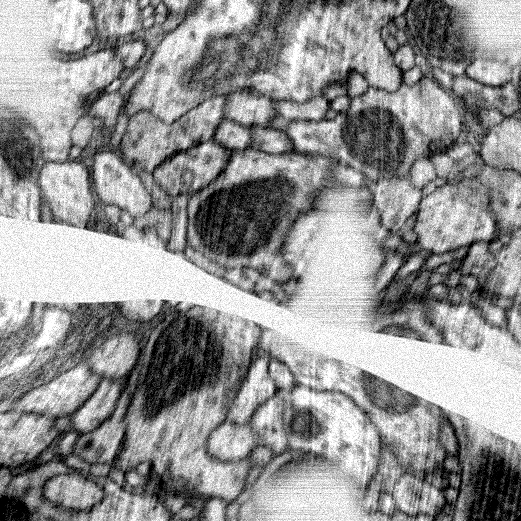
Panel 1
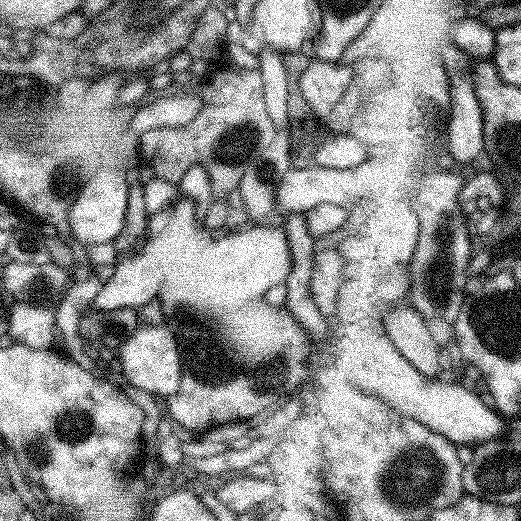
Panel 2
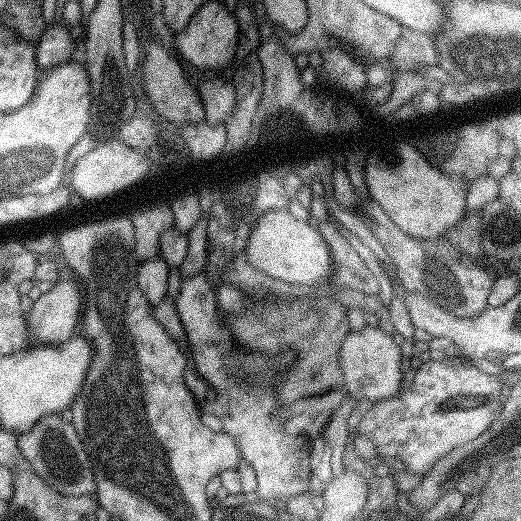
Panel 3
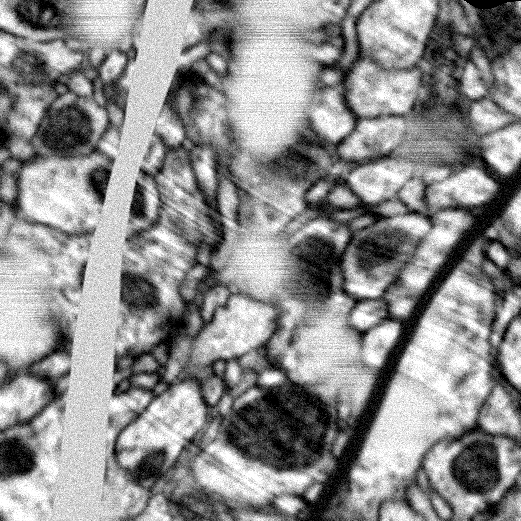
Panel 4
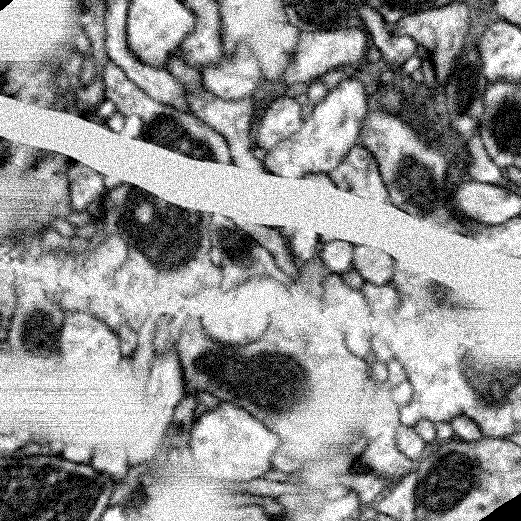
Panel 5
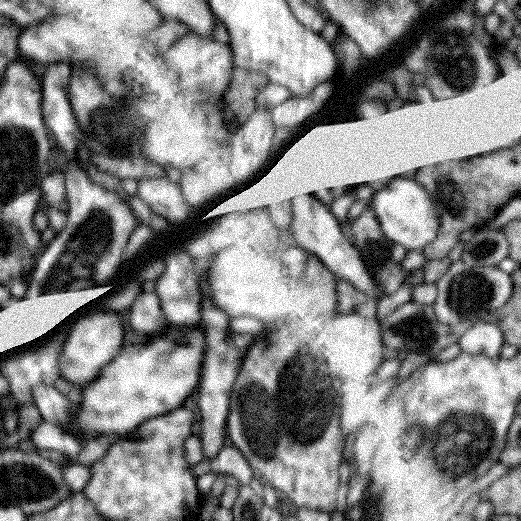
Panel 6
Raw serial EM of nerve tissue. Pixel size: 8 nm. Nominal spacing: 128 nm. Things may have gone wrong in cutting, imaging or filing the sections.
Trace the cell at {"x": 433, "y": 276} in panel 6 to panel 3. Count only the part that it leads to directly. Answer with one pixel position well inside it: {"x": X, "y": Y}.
{"x": 467, "y": 241}

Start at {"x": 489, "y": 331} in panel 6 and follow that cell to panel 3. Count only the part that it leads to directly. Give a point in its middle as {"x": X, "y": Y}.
{"x": 456, "y": 284}

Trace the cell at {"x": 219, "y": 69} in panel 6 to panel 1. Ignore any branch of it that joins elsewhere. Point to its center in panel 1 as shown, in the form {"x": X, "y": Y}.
{"x": 117, "y": 355}

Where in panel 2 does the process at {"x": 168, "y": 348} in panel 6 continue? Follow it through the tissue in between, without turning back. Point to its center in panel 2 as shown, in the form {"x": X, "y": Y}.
{"x": 372, "y": 362}

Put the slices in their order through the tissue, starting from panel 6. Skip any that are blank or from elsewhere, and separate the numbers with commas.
6, 2, 5, 3, 1, 4

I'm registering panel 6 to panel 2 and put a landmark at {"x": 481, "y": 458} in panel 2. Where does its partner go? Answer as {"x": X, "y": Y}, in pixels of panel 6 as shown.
{"x": 55, "y": 468}

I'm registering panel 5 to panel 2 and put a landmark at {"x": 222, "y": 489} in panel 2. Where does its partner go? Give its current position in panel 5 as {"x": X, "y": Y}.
{"x": 391, "y": 498}

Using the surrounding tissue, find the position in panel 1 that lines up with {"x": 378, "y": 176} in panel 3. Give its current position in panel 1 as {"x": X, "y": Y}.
{"x": 309, "y": 404}

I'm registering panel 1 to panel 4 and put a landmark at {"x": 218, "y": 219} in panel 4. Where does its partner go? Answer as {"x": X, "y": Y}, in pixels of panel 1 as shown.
{"x": 248, "y": 347}

